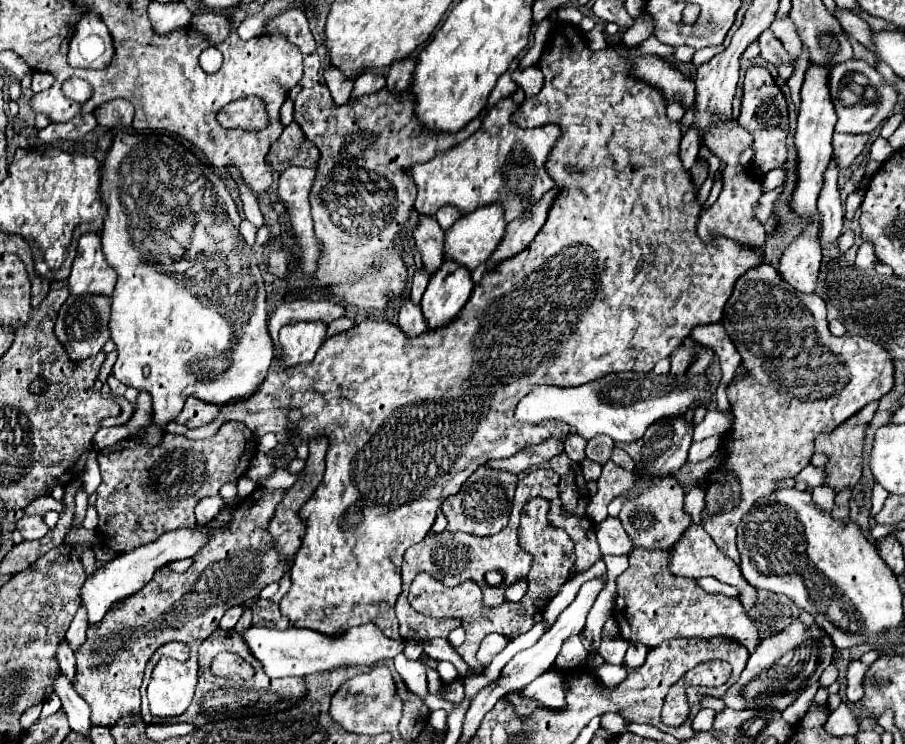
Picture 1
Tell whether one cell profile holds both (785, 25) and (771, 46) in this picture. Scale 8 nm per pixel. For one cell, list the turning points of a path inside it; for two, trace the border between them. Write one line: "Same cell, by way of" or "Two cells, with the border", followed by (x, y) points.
Two cells, with the border (770, 29), (781, 39), (786, 50), (795, 57)

